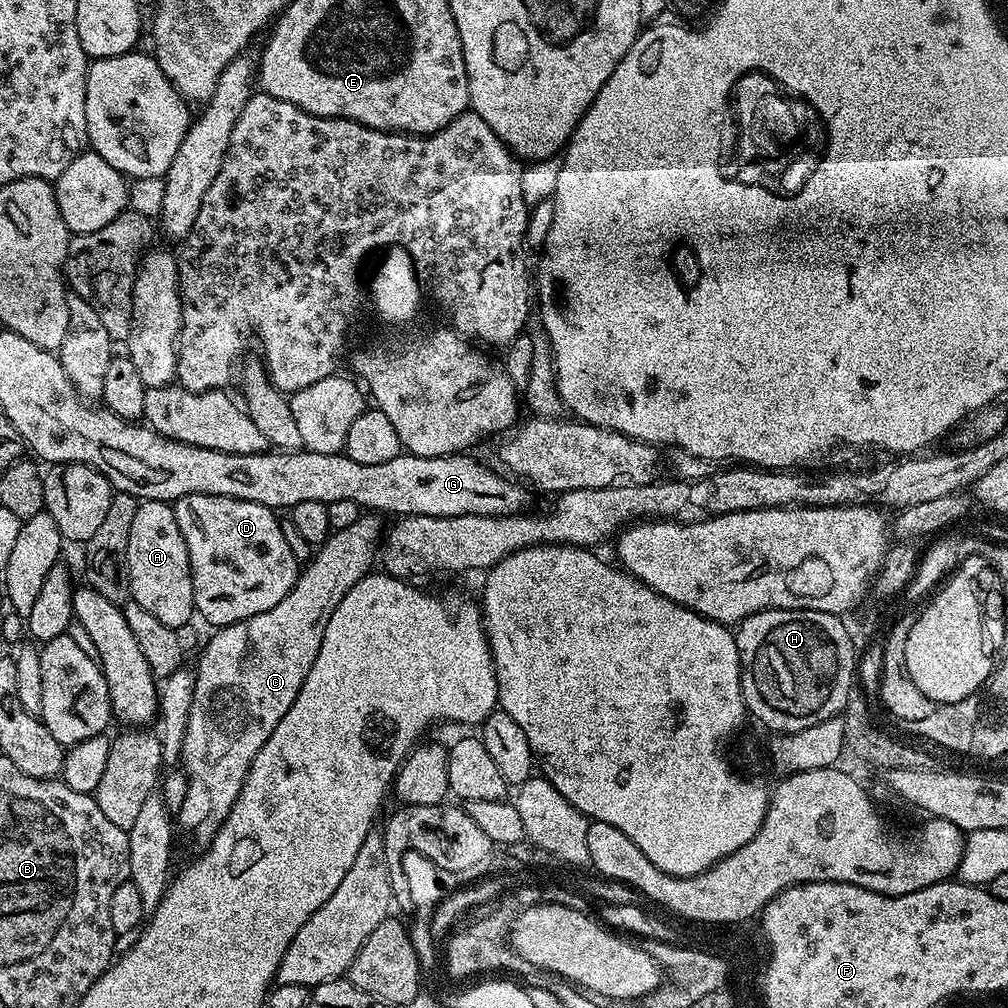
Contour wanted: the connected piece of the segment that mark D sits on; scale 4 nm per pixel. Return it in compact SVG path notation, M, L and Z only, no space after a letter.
M186 494L174 502L174 507L178 518L178 530L182 530L182 538L186 542L186 550L190 558L196 611L202 614L202 618L206 618L206 622L210 622L216 628L225 628L227 624L245 620L254 614L262 614L262 610L270 610L272 607L278 606L278 602L282 602L282 598L286 598L286 594L290 594L290 590L296 585L296 579L300 577L302 565L296 561L290 545L286 543L286 534L282 534L280 525L281 517L273 509L262 506L258 502L246 502L238 498L226 498L214 494Z

